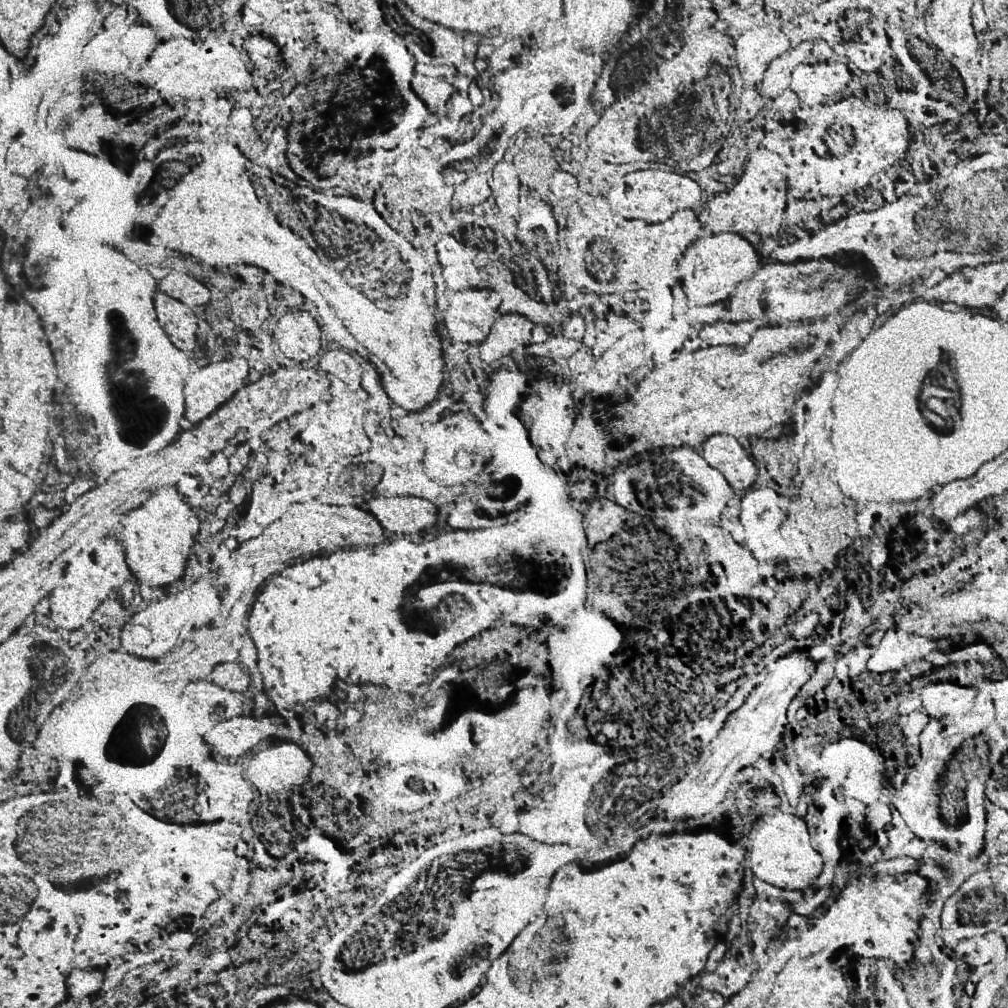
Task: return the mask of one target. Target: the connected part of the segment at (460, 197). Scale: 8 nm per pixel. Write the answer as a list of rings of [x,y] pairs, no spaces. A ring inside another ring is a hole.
[[[468,177],[466,181],[462,181],[458,185],[458,189],[452,195],[452,199],[462,209],[466,209],[466,207],[478,207],[478,205],[486,203],[488,197],[490,197],[490,189],[488,189],[486,181],[480,179],[480,177]]]

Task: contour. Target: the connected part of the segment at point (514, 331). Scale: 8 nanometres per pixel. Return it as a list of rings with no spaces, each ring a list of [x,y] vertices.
[[[498,315],[494,325],[490,327],[490,333],[476,345],[478,359],[486,365],[500,363],[504,357],[508,357],[514,349],[526,347],[530,343],[532,323],[522,315]]]

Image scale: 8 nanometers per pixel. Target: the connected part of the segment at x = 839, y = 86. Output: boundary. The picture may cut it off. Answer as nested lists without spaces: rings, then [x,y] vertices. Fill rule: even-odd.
[[[828,59],[796,67],[790,77],[790,89],[798,95],[802,105],[814,107],[824,103],[830,95],[842,93],[850,79],[852,75],[844,61]]]

